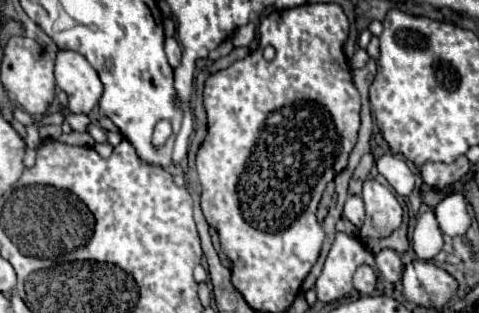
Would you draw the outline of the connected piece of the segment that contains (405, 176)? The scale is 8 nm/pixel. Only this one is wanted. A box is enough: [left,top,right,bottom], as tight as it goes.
[376,154,416,196]

